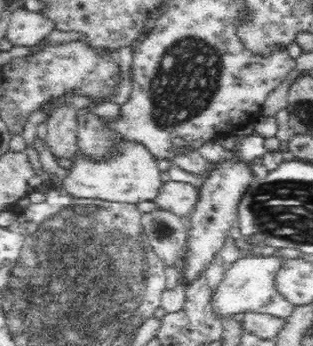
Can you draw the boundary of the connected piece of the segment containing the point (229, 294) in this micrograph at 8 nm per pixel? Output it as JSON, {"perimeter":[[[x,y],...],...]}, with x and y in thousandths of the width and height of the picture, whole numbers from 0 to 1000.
{"perimeter":[[[875,734],[850,743],[780,743],[728,769],[712,798],[684,815],[684,850],[668,870],[674,905],[687,919],[706,928],[719,916],[754,919],[783,905],[834,905],[885,919],[917,919],[936,902],[939,884],[882,853],[866,827],[891,769],[904,763],[904,749],[911,746]]]}

